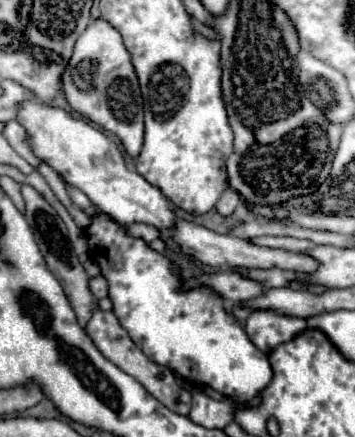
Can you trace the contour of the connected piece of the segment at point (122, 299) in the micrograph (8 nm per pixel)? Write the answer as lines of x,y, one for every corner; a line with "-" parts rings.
98,215
92,219
92,225
84,229
84,237
90,249
92,259
98,263
102,275
110,285
110,299
114,303
114,313
120,319
122,327
130,333
132,341
148,355
154,363
164,365
180,373
190,385
208,385
222,395
230,395
238,405
258,403
260,391
272,379
272,367
268,357
248,339
246,331
236,323
236,319
224,309
222,299
206,287
190,289
186,293
178,291
180,273
174,271
172,261
164,255
152,251
142,239
126,235
124,225
118,225
108,215

